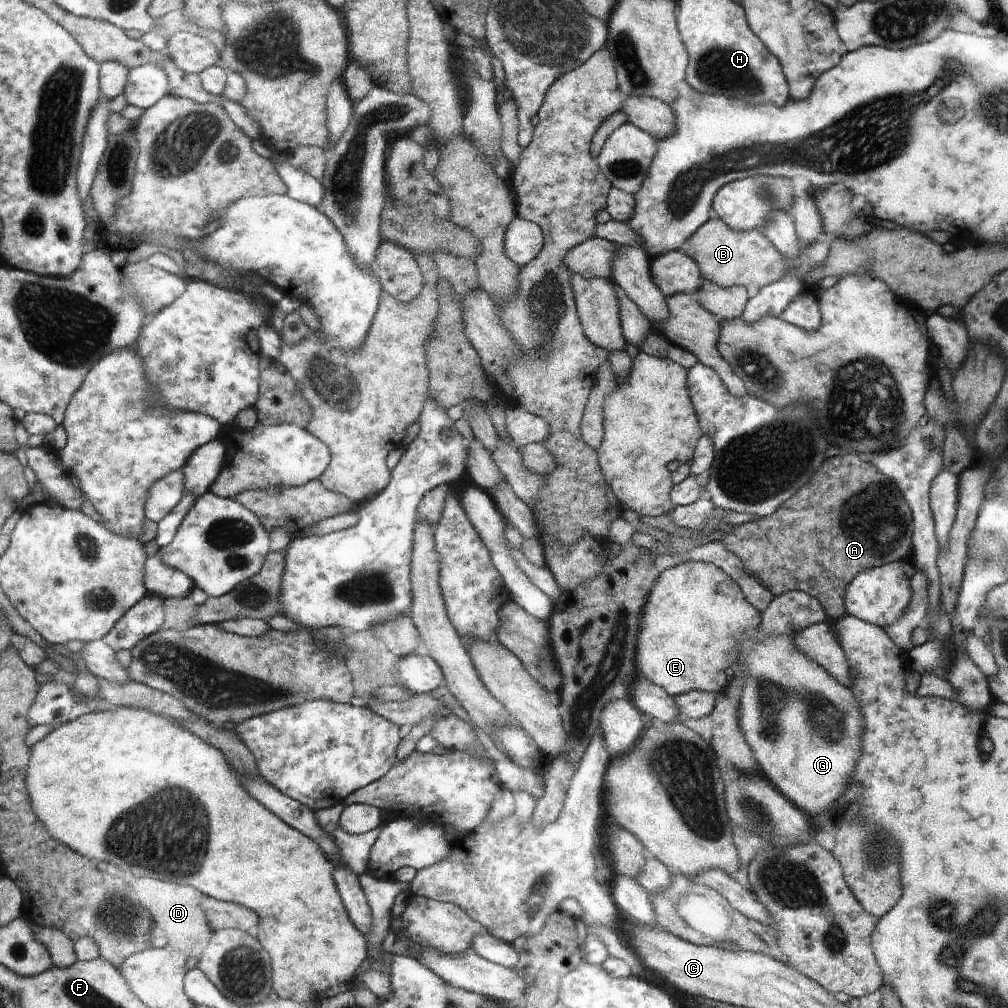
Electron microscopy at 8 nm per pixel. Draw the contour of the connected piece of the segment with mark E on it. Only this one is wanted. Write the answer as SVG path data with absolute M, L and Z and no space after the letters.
M680 561L661 572L656 579L641 617L637 636L636 664L640 675L661 686L670 696L680 696L690 691L719 693L728 684L726 668L738 662L737 644L746 633L758 629L760 612L746 601L742 590L721 567L704 561Z

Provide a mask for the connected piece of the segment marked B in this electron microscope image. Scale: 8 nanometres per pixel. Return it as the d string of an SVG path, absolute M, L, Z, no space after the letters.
M708 220L691 237L693 248L686 254L695 260L704 280L719 287L740 285L750 292L784 278L790 271L788 260L770 242L762 228L732 230L723 220Z

